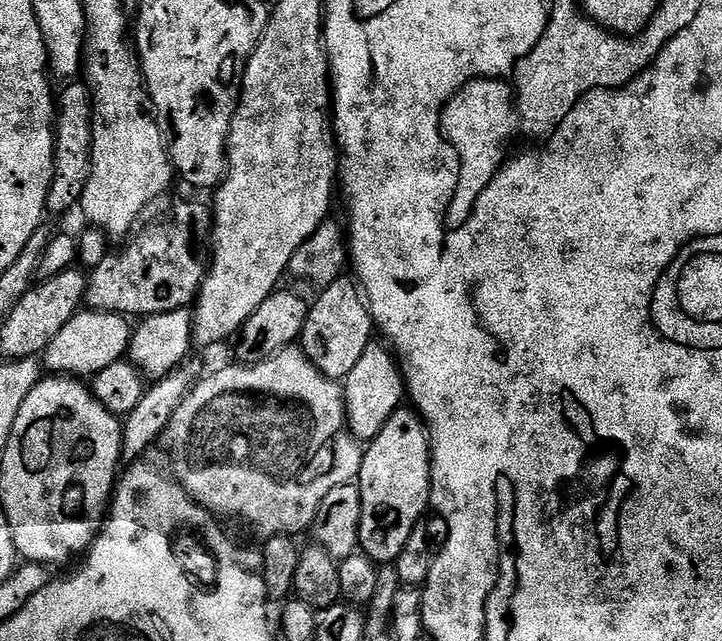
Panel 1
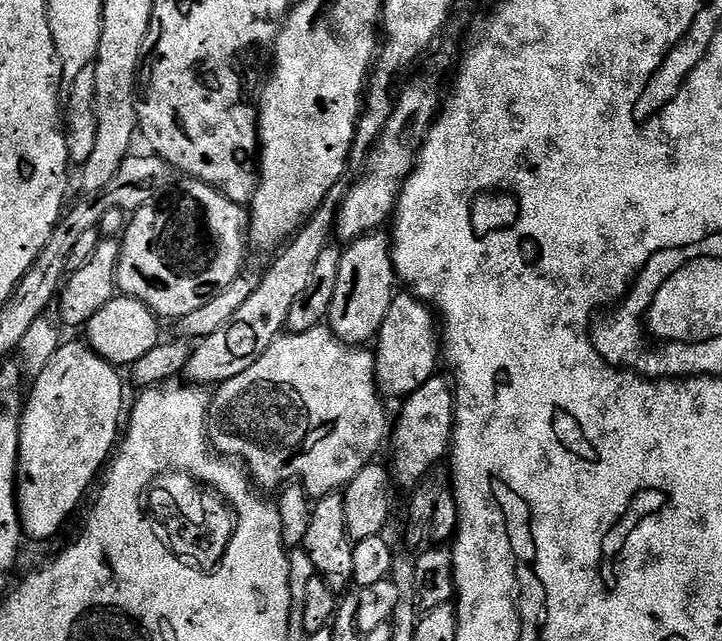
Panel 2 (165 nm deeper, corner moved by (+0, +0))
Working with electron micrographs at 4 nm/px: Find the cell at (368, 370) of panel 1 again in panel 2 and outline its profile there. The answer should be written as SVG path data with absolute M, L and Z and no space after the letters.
M408 290L397 291L390 302L390 310L386 310L386 318L382 322L380 332L374 341L374 355L376 358L376 382L385 397L400 396L406 398L418 386L426 383L431 376L437 375L436 368L442 364L442 332L438 327L438 316L435 311L419 296Z

